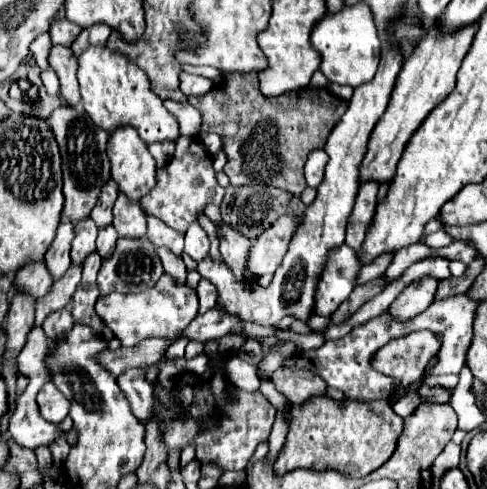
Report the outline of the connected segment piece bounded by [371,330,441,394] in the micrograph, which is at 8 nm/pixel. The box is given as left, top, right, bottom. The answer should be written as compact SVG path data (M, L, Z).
M411 332L381 346L371 358L371 364L379 374L395 380L395 394L407 392L411 384L425 376L425 366L439 352L439 346L433 332Z

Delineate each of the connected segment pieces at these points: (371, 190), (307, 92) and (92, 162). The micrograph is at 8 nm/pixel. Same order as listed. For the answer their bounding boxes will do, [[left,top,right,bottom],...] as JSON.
[[345,182,377,250],[189,74,349,196],[49,104,109,222]]

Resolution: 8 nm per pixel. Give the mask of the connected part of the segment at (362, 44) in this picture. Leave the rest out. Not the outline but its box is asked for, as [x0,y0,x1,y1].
[311,4,381,86]

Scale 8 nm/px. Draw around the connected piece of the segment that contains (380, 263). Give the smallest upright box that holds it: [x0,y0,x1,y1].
[357,252,393,284]

